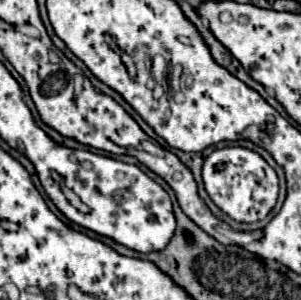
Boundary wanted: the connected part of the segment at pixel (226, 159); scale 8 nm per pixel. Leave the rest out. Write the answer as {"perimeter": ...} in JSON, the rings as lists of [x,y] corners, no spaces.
{"perimeter":[[[240,146],[216,148],[202,166],[202,180],[212,202],[236,222],[264,220],[274,208],[279,194],[276,170],[254,150]]]}

